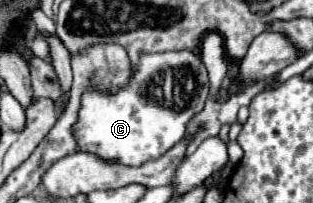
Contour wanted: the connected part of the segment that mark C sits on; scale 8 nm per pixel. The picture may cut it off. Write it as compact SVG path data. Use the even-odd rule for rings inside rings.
M169 51L155 55L141 55L139 67L131 67L133 79L127 87L123 87L117 95L103 95L97 89L89 89L83 93L79 121L75 125L75 137L79 143L79 151L89 151L99 155L101 159L117 159L123 165L141 165L147 159L155 159L179 143L185 135L187 121L199 113L209 97L209 79L207 69L197 53L191 51ZM169 73L169 99L163 93L163 85Z

